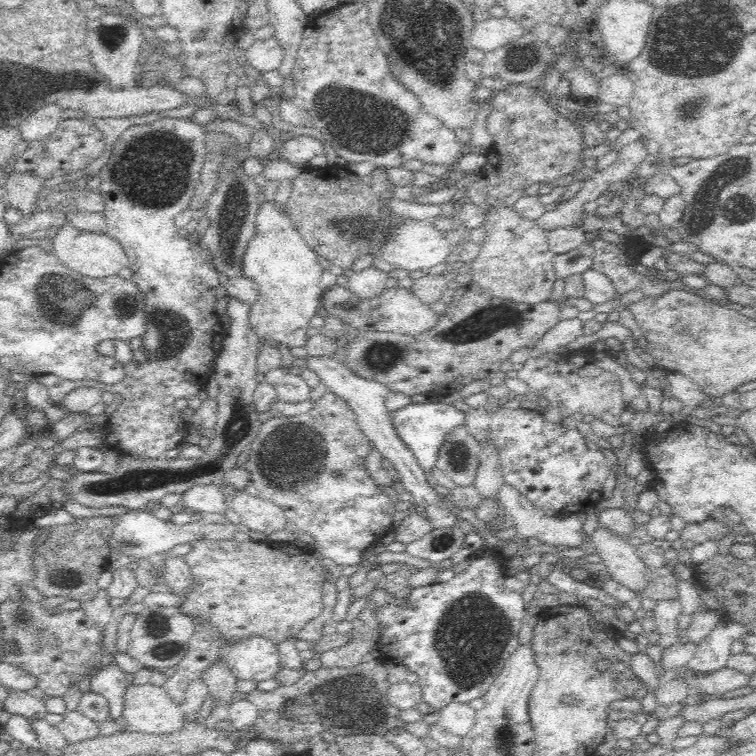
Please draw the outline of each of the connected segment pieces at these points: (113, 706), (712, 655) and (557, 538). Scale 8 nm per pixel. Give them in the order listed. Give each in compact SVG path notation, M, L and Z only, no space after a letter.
M114 661L106 664L91 676L91 692L101 695L110 706L111 719L124 713L126 690L135 683L135 675L127 674Z
M736 622L719 623L716 629L712 630L712 633L697 646L687 667L700 675L724 667L731 655L732 644L748 634L750 633L742 624Z
M504 482L497 492L497 500L505 510L507 522L516 528L515 536L525 540L525 543L539 542L548 546L561 547L568 549L579 548L584 538L585 513L570 514L565 518L559 518L556 514L547 513L540 508L536 508L526 497L520 494L516 487L512 487Z

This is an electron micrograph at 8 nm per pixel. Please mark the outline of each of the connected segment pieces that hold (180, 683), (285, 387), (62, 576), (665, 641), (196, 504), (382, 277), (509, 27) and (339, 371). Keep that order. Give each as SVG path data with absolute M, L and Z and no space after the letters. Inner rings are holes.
M194 620L195 633L191 638L184 658L175 666L171 677L163 684L165 692L172 698L175 704L182 704L187 690L188 682L201 678L202 672L206 672L212 664L221 662L237 680L260 680L274 679L280 669L280 657L278 654L279 644L275 644L266 636L248 636L244 640L229 644L226 640L221 640L221 633L210 624L203 624L199 620Z
M281 367L266 373L265 380L274 387L278 400L298 404L310 398L311 390L299 371Z
M113 517L76 518L75 523L54 525L40 528L39 546L35 547L36 579L33 588L38 589L45 599L64 596L68 601L85 601L94 599L99 592L97 581L104 570L109 569L108 538L114 530L116 519Z
M679 599L658 600L655 602L654 621L656 621L657 635L660 635L658 645L663 650L679 643L677 619L685 610Z
M218 484L206 486L192 486L190 490L181 494L183 506L189 512L198 516L201 513L222 514L228 508L228 500L220 491Z
M369 266L349 276L346 287L360 299L371 299L382 294L387 288L388 273Z
M506 16L490 17L474 24L470 44L486 54L508 44L520 34L522 30L516 20L510 20Z
M332 354L325 357L308 357L305 368L314 372L320 378L327 391L333 392L338 398L345 400L350 410L356 414L362 432L375 444L381 452L381 456L388 459L394 468L399 472L399 481L405 486L413 499L412 503L424 506L427 518L431 522L431 528L446 528L456 526L459 517L455 517L450 512L450 504L447 500L438 495L436 490L430 486L425 479L423 468L417 463L413 452L399 439L391 424L390 412L386 408L386 396L389 390L380 382L362 379L352 373L344 363L332 358Z

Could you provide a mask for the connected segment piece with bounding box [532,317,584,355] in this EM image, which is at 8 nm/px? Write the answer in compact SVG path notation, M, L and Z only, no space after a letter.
M578 317L559 320L542 338L536 342L532 351L543 355L552 354L560 348L565 348L584 334L582 322Z

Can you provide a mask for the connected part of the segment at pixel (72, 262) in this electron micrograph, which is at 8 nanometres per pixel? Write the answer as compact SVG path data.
M69 223L64 224L57 231L51 233L52 252L58 260L68 269L76 270L82 277L92 279L116 276L120 270L128 268L128 257L121 244L114 238L104 233L84 232L73 228Z

